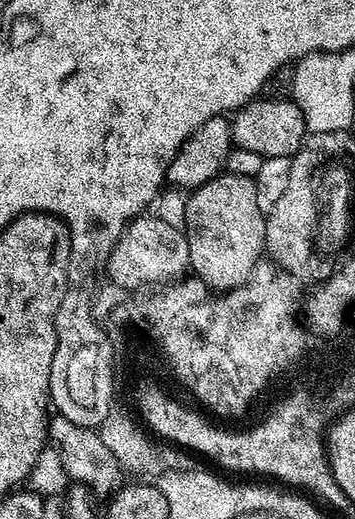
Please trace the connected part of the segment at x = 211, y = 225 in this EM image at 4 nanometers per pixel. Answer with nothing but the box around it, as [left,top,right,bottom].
[184,173,267,289]

